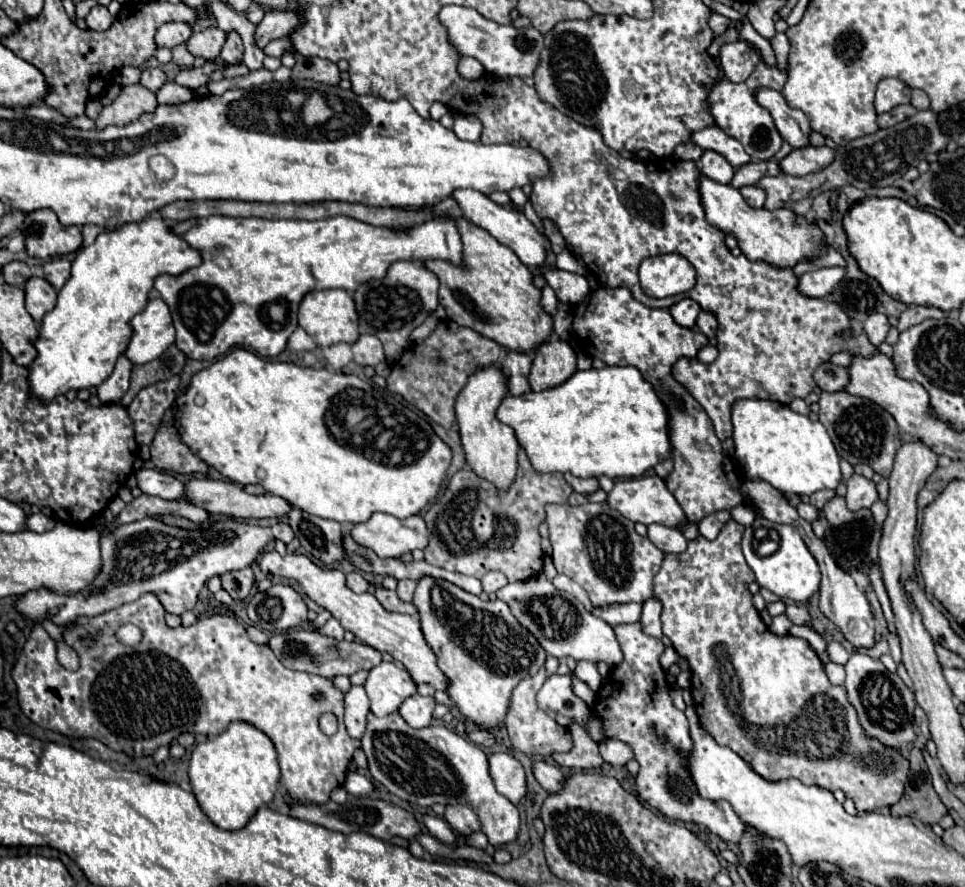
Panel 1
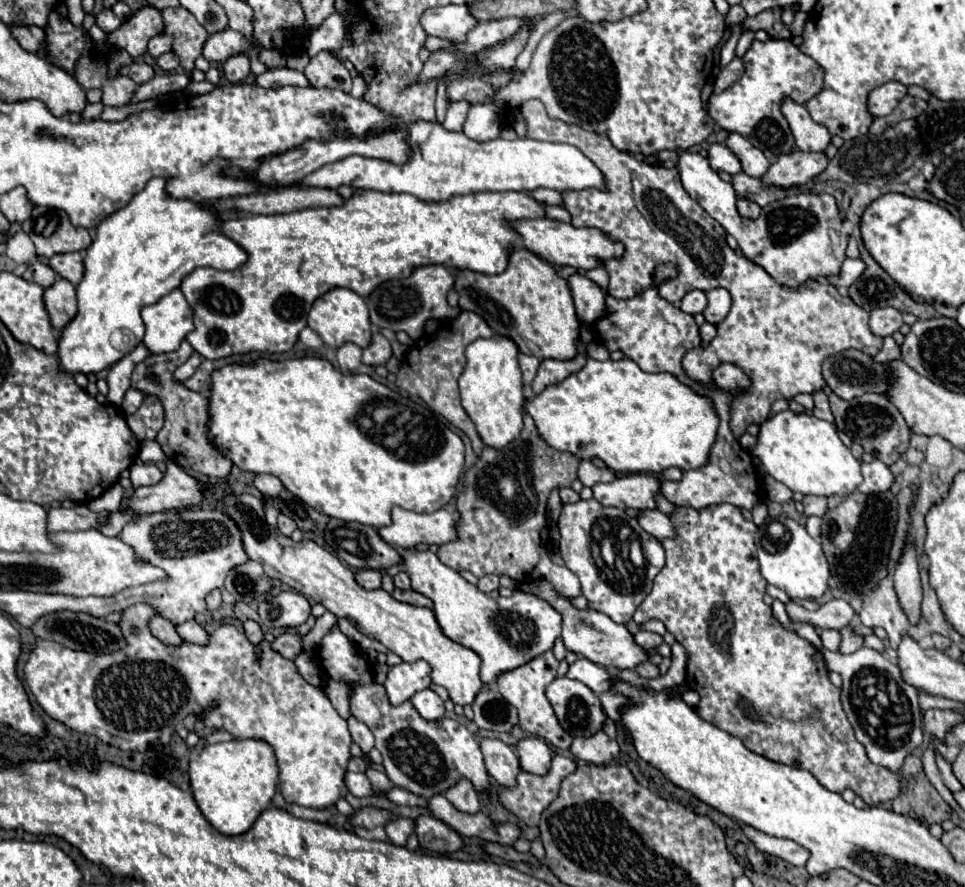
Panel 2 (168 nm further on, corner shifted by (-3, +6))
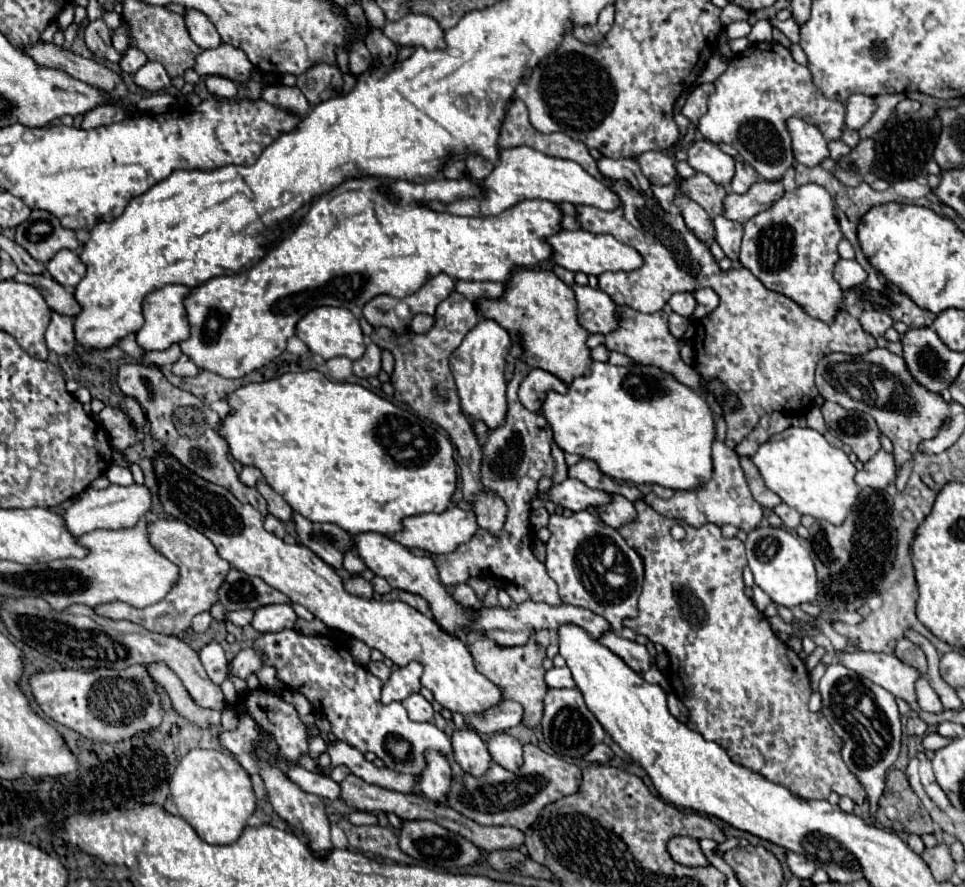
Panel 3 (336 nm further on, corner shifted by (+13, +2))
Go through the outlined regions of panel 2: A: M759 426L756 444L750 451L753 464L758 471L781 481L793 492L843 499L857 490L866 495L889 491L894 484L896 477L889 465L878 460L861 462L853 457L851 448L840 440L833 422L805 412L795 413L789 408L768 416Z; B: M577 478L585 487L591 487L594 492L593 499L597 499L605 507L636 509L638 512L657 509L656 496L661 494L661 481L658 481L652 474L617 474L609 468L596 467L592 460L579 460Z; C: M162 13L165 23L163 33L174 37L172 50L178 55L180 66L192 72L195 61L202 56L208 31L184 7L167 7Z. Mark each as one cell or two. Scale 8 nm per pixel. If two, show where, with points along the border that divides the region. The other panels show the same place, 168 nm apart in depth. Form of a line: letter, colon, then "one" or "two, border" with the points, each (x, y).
A: two, border (861, 462), (860, 473), (862, 480), (857, 485), (857, 489)
B: two, border (617, 474), (608, 482), (596, 483), (591, 488)
C: one

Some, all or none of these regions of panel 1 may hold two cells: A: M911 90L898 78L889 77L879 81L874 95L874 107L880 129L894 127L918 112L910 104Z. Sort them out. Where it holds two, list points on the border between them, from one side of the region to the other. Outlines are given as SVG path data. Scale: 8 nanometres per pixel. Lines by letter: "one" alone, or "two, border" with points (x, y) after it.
A: two, border (909, 104), (897, 104), (878, 115)

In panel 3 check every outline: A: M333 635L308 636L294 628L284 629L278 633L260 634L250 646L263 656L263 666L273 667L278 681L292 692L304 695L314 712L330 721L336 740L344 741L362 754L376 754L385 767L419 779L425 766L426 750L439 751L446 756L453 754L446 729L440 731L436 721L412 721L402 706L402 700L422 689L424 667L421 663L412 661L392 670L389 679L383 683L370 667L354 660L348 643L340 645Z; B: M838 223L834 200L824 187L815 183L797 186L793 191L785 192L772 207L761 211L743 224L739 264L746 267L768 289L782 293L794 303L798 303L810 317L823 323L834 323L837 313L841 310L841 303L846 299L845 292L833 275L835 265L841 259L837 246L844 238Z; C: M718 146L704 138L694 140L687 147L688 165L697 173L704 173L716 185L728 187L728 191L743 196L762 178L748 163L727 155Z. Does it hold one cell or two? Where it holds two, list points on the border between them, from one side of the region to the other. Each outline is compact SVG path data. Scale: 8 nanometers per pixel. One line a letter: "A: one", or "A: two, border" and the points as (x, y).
A: two, border (385, 683), (381, 688), (380, 698), (385, 703), (392, 700), (400, 702)
B: one
C: two, border (738, 159), (735, 162), (734, 173), (728, 186)

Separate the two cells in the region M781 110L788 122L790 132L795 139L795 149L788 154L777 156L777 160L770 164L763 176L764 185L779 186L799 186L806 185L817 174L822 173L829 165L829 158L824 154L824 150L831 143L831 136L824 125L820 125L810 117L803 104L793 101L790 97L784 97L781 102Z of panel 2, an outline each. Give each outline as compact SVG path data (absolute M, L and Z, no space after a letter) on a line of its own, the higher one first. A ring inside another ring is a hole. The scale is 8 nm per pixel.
M784 97L781 110L788 122L790 132L795 139L795 149L805 152L824 152L831 136L824 125L820 125L810 117L803 104Z
M797 149L777 156L763 176L764 185L799 186L806 185L829 165L824 152L805 152Z

